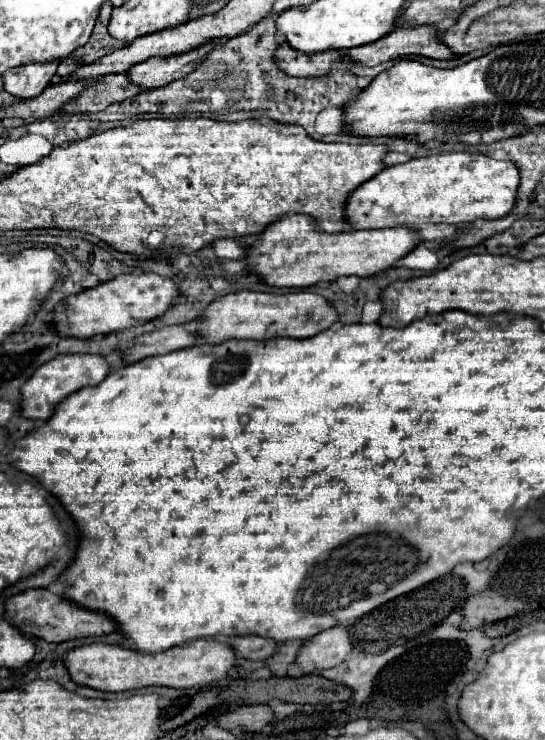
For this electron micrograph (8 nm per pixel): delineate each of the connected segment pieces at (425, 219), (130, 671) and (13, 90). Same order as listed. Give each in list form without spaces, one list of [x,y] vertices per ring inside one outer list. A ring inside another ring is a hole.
[[[443,153],[411,159],[403,165],[387,167],[383,173],[363,183],[347,201],[347,221],[353,229],[411,227],[421,223],[471,223],[475,219],[499,219],[511,213],[517,201],[521,171],[511,161],[497,161],[483,153]]]
[[[197,639],[191,643],[175,645],[163,653],[141,653],[137,649],[127,649],[119,645],[89,643],[69,651],[65,655],[65,665],[73,681],[101,691],[129,691],[149,685],[187,689],[227,679],[231,669],[237,665],[237,657],[235,651],[227,647],[227,643],[219,643],[215,639]]]
[[[61,61],[51,63],[27,63],[23,67],[15,67],[3,75],[5,91],[15,95],[17,99],[37,97],[53,79]]]

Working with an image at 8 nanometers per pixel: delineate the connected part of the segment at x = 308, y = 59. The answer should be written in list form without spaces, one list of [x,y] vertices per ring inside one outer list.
[[[281,43],[275,59],[277,65],[291,77],[311,77],[311,79],[325,79],[329,75],[329,67],[337,63],[343,56],[342,51],[331,50],[315,55],[303,55],[291,49],[287,43]]]

